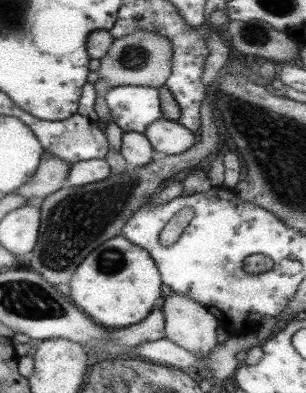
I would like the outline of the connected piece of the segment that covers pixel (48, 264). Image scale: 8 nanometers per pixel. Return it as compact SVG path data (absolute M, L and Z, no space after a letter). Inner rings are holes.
M205 97L200 103L199 117L201 128L198 132L197 140L192 147L188 147L186 152L178 155L166 155L164 158L152 159L150 163L142 165L142 167L128 167L124 173L118 175L110 174L106 179L88 183L82 186L63 185L58 191L46 195L41 201L36 202L39 205L40 223L37 229L37 240L34 248L32 248L32 259L28 261L30 269L40 274L48 283L56 286L58 283L68 284L68 279L72 277L72 273L80 261L88 255L88 251L92 251L94 247L98 247L100 243L116 236L121 235L122 226L132 217L132 213L138 207L145 203L155 191L158 191L158 185L168 182L168 179L176 179L180 173L188 173L192 169L199 169L200 161L206 158L209 153L212 153L218 141L217 128L214 119L213 103L205 101Z

